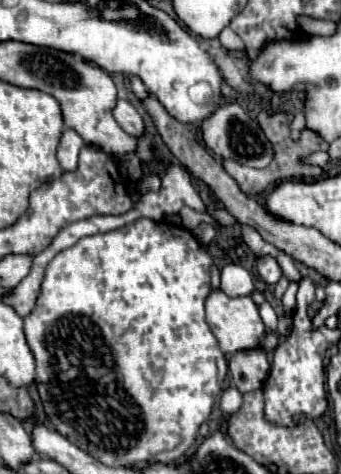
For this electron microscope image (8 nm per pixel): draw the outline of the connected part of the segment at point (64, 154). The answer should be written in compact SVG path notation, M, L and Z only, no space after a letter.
M65 129L61 135L61 143L57 149L57 159L63 167L63 171L73 171L77 165L77 155L79 149L83 147L83 139L73 131L73 129Z

